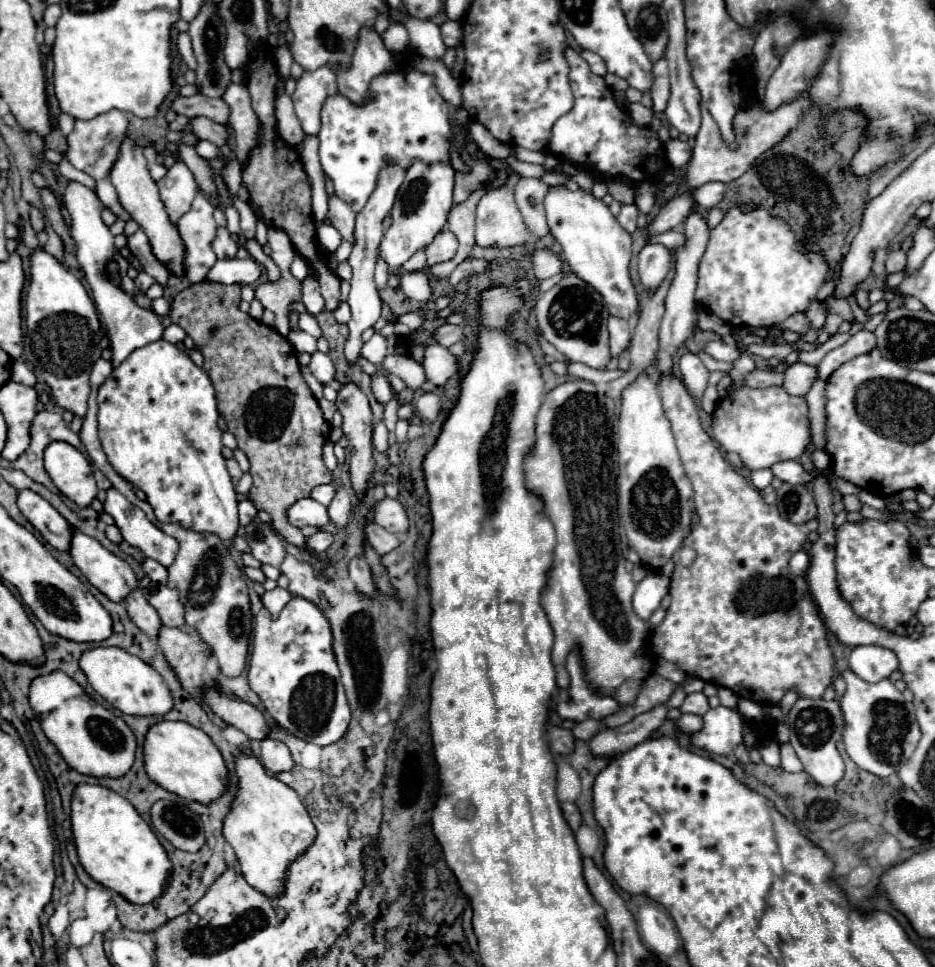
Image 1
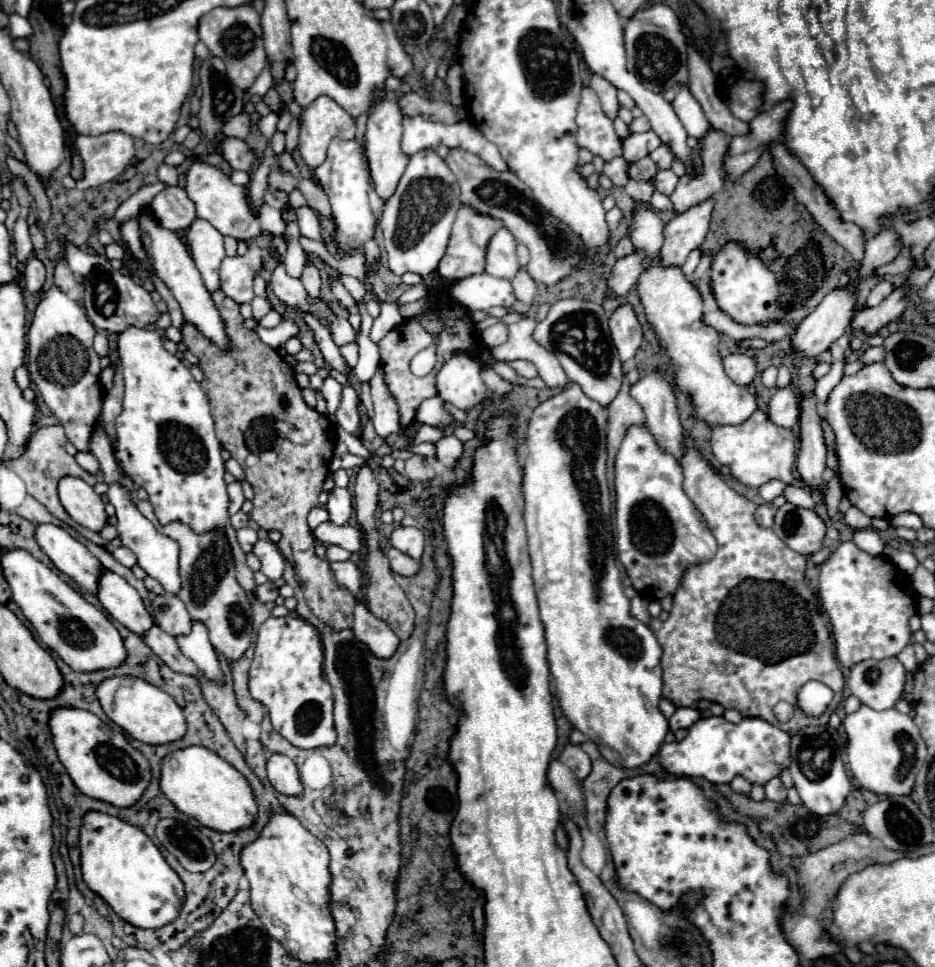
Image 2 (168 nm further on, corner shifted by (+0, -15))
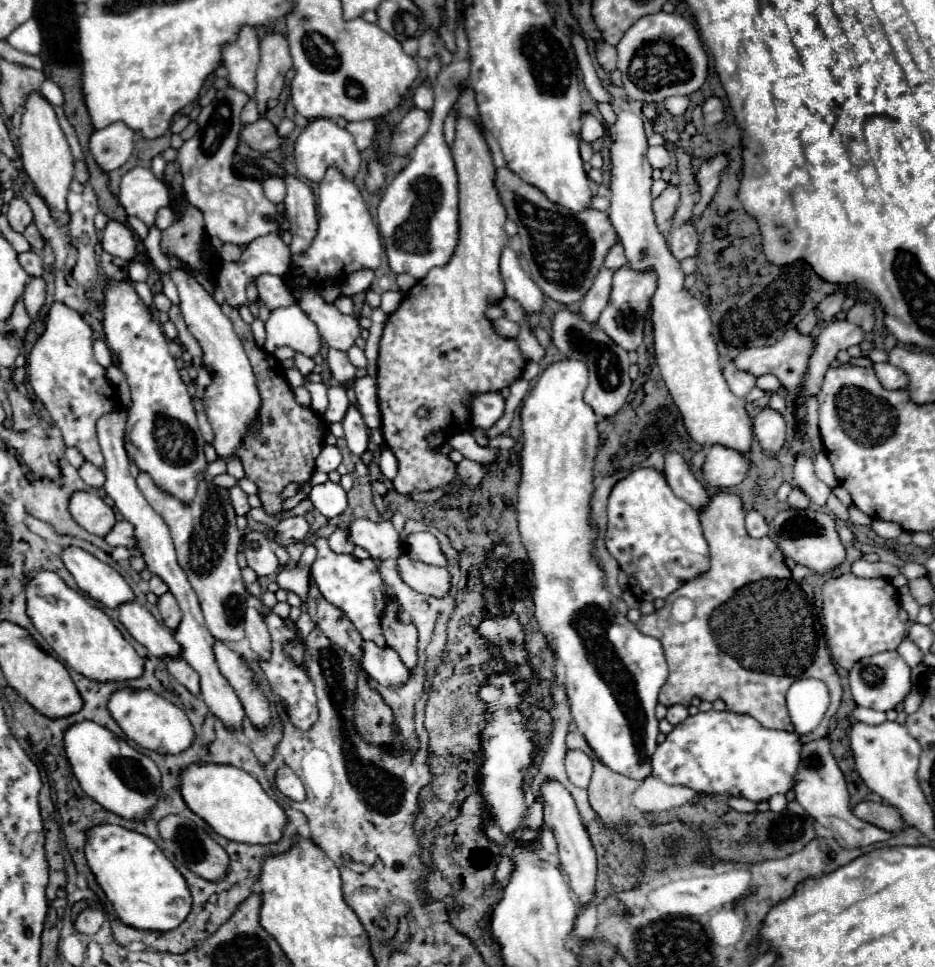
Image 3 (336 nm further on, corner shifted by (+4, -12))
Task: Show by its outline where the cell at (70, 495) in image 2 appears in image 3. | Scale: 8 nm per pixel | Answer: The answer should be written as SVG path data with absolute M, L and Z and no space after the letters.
M74 492L70 514L84 530L96 536L106 536L116 524L114 510L96 492Z

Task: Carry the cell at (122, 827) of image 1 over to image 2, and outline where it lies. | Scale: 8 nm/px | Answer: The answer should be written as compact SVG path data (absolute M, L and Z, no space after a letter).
M88 811L80 827L80 865L84 883L100 895L116 915L134 927L152 929L168 925L184 903L184 885L170 869L160 849L138 827L100 813Z

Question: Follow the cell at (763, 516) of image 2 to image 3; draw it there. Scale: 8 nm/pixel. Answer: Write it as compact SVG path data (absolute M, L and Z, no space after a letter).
M752 510L746 514L746 530L752 538L764 538L768 534L768 524L756 510Z

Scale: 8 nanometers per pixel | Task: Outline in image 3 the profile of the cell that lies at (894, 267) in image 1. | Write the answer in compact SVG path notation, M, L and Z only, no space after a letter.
M854 304L848 314L846 314L846 320L856 324L862 332L870 332L872 326L874 326L874 308L870 304Z

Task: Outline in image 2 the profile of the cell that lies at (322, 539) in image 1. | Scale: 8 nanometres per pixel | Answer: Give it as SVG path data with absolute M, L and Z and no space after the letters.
M330 545L330 547L326 547L326 559L328 559L330 563L334 563L334 561L348 561L348 559L350 559L350 553L344 551L342 547Z

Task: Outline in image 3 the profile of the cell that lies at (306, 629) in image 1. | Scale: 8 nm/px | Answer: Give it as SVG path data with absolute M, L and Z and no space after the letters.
M268 614L266 616L266 626L270 630L270 636L272 636L272 656L264 662L260 662L270 686L272 686L272 692L276 696L280 696L282 704L286 706L286 712L292 720L292 724L296 724L296 728L300 730L308 730L314 722L316 722L316 716L318 716L318 710L316 710L316 696L314 696L314 688L312 688L312 682L308 680L306 676L306 668L304 666L294 666L290 660L286 660L284 656L284 644L288 640L294 640L298 638L286 624L280 616L276 614Z

